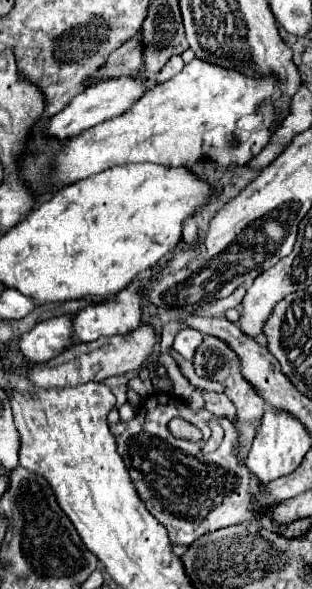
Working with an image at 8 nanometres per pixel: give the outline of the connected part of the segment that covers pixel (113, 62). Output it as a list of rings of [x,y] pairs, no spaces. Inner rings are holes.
[[[137,32],[133,38],[123,42],[121,48],[113,50],[105,64],[91,74],[85,80],[85,86],[93,86],[99,80],[111,80],[111,78],[121,78],[121,76],[139,76],[143,70],[143,38],[141,32]]]

